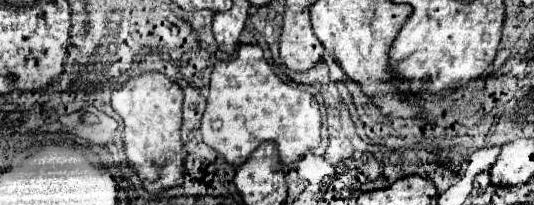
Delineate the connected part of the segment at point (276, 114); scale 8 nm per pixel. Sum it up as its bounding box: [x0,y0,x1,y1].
[202,44,320,170]

